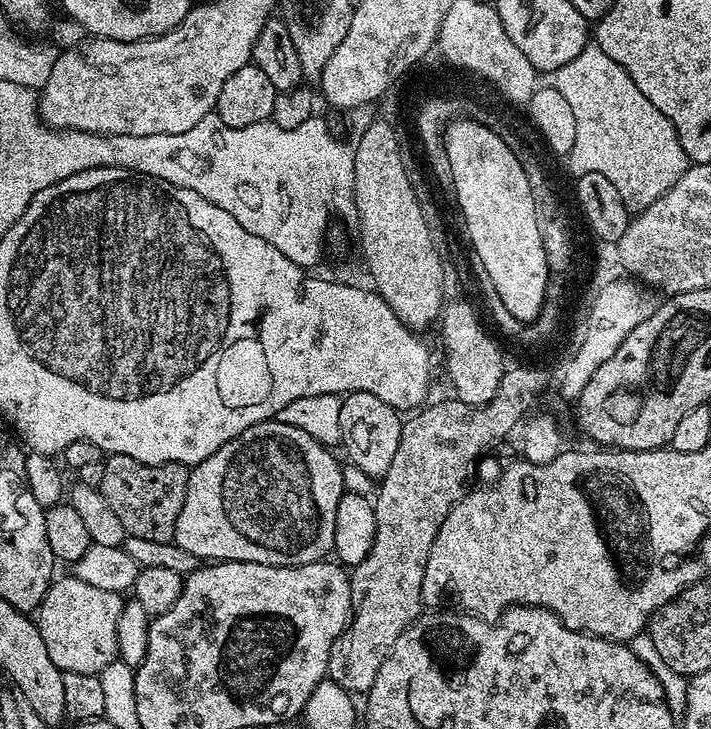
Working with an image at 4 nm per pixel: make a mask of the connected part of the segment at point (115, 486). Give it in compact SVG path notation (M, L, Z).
M126 454L109 455L103 465L102 486L98 491L106 498L110 510L118 514L125 533L158 543L175 541L178 514L182 514L182 502L186 502L189 465L147 464Z

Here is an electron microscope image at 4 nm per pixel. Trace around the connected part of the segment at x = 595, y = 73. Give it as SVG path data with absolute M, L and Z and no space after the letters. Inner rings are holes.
M589 42L578 58L555 72L554 86L574 114L574 146L566 157L573 177L602 174L618 190L629 213L635 214L658 202L686 174L690 161L676 127L602 46Z

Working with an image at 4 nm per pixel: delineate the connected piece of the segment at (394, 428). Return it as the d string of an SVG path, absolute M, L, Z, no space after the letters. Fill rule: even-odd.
M349 392L342 399L342 438L340 444L348 451L356 472L382 478L390 470L390 462L398 451L398 438L402 438L402 416L382 398L374 398L369 392Z

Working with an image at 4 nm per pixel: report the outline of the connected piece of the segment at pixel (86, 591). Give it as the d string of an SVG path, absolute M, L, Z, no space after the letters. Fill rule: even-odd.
M76 575L57 577L36 616L42 640L54 664L63 672L99 675L118 658L117 624L125 603L121 593L96 588Z

